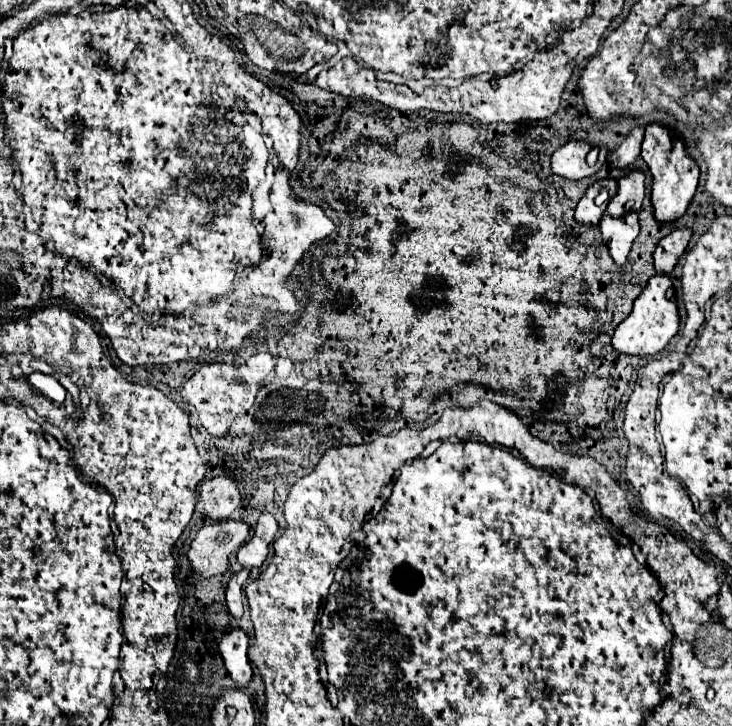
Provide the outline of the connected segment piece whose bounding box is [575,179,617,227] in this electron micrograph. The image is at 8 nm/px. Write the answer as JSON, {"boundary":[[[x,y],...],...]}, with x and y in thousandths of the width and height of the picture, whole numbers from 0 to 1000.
{"boundary":[[[827,247],[827,249],[816,249],[810,252],[802,266],[796,269],[796,274],[788,280],[788,288],[786,288],[786,304],[791,310],[799,310],[799,313],[816,313],[818,304],[821,304],[821,296],[827,293],[827,282],[816,285],[813,282],[813,271],[818,269],[818,263],[829,258],[832,260],[832,269],[840,269],[843,266],[843,249],[837,247]]]}

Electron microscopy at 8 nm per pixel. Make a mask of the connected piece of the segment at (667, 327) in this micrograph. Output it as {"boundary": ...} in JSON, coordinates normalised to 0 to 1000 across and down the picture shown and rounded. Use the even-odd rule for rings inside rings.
{"boundary":[[[895,379],[887,384],[876,406],[867,412],[862,434],[840,450],[835,475],[840,483],[854,489],[898,489],[914,475],[917,464],[925,459],[925,450],[928,450],[928,434],[922,420],[919,390],[911,379]]]}

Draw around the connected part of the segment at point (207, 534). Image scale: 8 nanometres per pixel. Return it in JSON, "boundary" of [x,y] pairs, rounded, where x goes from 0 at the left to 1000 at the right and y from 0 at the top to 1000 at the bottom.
{"boundary":[[[299,718],[272,729],[255,770],[261,787],[277,795],[296,795],[313,784],[313,764],[324,759],[340,737],[340,723],[329,718]]]}

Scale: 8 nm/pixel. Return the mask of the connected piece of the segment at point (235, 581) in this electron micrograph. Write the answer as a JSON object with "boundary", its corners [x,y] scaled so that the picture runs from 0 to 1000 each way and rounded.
{"boundary":[[[331,784],[321,789],[310,806],[310,839],[318,850],[332,847],[332,806],[337,802],[342,784]]]}

